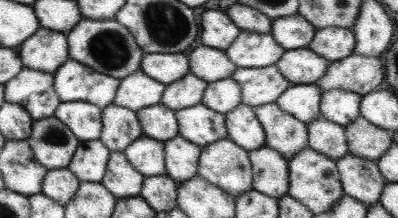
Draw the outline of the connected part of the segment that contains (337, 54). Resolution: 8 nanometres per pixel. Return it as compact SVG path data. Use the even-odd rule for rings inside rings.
M323 27L315 31L307 48L323 59L333 62L344 59L353 53L355 39L352 29L341 27Z

